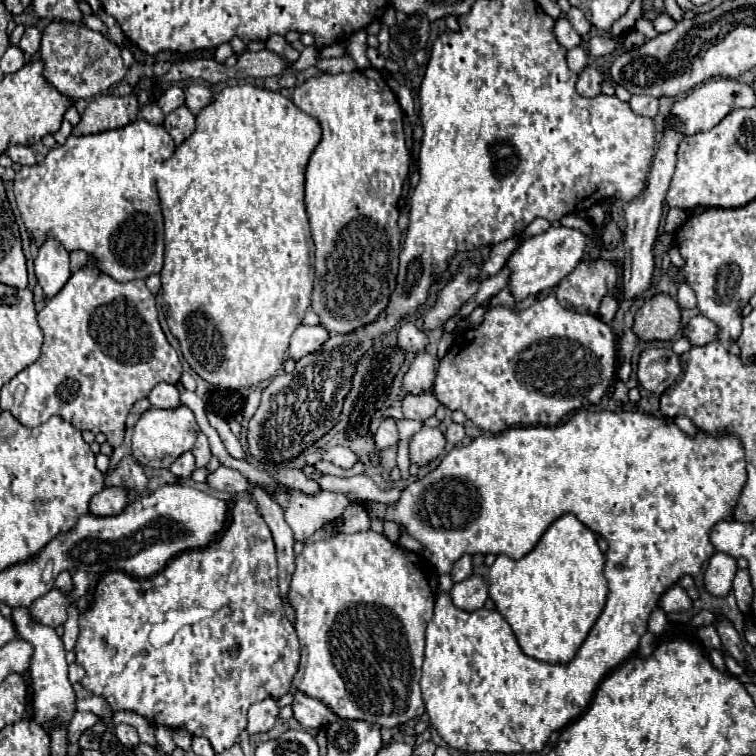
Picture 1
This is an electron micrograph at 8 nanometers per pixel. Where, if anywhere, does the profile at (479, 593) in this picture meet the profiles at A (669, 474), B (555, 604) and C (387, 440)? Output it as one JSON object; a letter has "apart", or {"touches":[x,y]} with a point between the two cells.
{"A":{"touches":[459,607]},"B":{"touches":[488,587]},"C":"apart"}

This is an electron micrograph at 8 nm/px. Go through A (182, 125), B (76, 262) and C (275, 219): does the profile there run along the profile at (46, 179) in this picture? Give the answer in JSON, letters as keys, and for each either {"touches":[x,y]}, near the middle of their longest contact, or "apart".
{"A":{"touches":[169,134]},"B":{"touches":[83,251]},"C":{"touches":[163,232]}}

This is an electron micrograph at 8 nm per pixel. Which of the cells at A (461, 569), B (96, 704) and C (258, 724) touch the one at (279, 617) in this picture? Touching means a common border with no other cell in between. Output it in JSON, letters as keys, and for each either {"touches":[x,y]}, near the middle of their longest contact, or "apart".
{"A":"apart","B":{"touches":[106,700]},"C":{"touches":[252,705]}}

